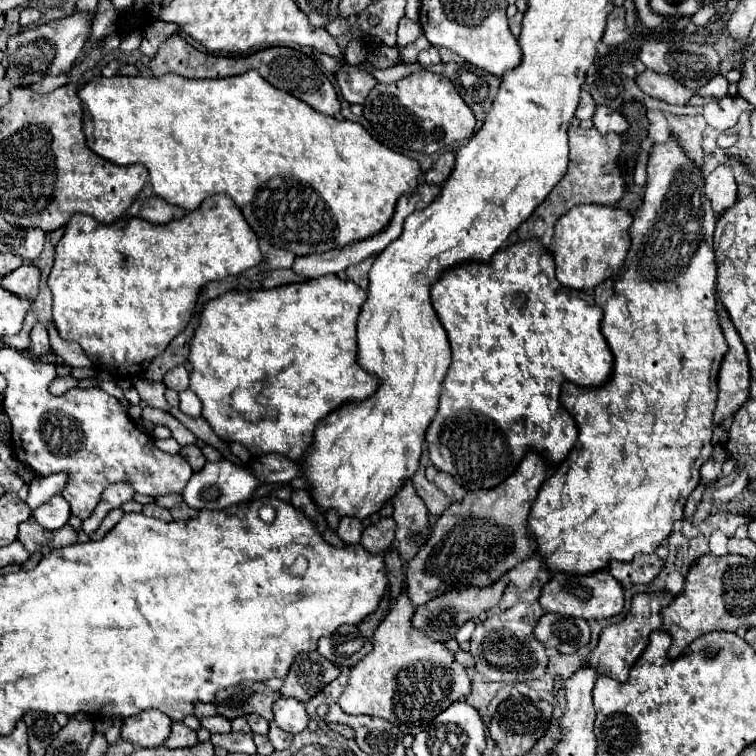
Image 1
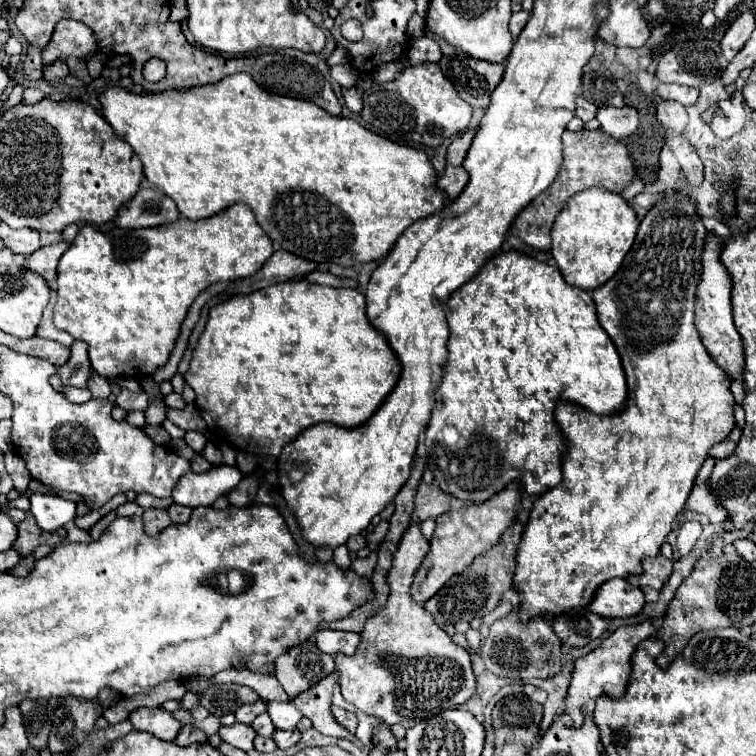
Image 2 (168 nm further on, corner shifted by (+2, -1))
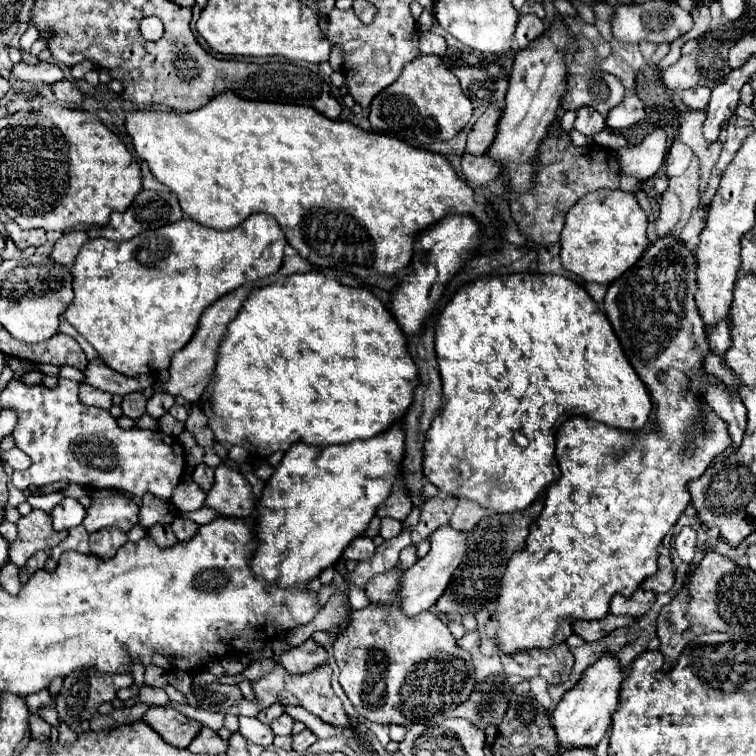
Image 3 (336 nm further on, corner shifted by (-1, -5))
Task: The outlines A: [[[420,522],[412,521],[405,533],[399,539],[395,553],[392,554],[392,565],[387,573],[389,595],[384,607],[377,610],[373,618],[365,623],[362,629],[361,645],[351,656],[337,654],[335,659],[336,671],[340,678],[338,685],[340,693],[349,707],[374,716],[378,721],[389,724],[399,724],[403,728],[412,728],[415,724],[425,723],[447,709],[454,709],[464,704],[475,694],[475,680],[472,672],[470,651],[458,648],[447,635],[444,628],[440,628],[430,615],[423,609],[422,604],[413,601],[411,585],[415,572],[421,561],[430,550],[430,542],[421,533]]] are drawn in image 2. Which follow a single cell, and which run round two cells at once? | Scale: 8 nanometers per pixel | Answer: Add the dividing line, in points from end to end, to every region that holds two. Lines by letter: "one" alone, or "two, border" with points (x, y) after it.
A: one

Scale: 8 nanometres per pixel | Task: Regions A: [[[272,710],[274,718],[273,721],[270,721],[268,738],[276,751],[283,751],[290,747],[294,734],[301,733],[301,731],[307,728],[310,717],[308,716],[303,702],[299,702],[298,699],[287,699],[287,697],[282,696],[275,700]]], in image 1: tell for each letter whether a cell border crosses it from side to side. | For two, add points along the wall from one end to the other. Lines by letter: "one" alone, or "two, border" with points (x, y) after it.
A: two, border (273, 720), (283, 730), (293, 734)

